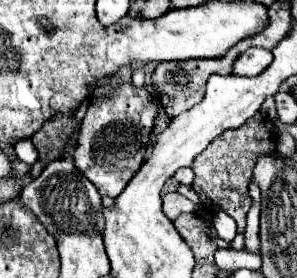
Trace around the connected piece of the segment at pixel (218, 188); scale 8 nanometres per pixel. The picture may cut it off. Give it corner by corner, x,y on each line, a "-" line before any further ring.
258,114
254,116
254,120
248,120
238,129
225,130
220,136
214,138
212,144
192,162
192,168
196,174
192,188
200,196
201,202
206,204
203,207
209,210
207,212
212,211
213,214
225,212
228,216
232,216
236,220
238,232
244,232
246,212
252,202
248,194
248,184
252,178
254,160
262,152
270,152
276,140
276,134
260,124
262,118
264,116

